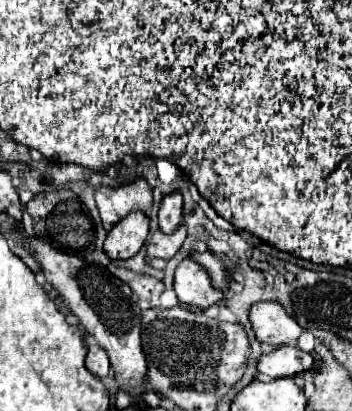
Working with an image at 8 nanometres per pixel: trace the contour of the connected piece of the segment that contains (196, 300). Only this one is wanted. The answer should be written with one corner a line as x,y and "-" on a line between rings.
184,258
174,276
174,290
182,304
208,308
222,298
222,292
214,290
206,270
192,258

